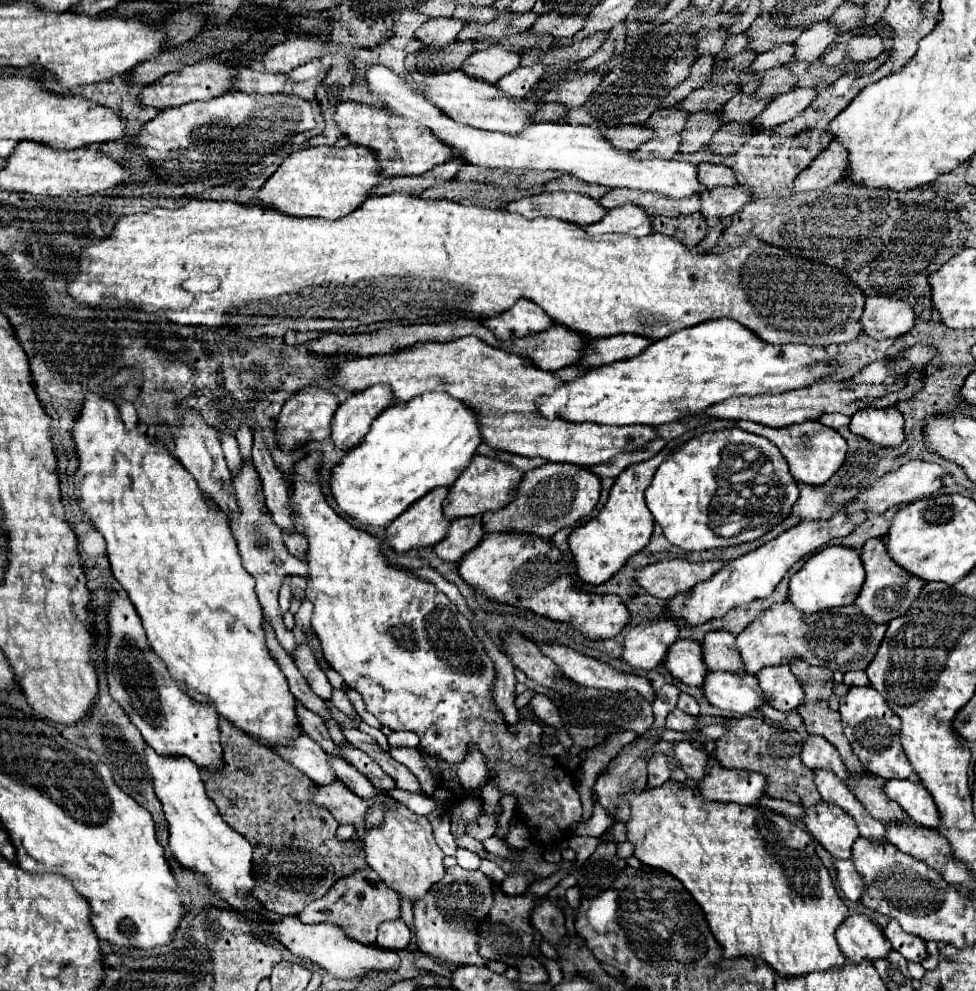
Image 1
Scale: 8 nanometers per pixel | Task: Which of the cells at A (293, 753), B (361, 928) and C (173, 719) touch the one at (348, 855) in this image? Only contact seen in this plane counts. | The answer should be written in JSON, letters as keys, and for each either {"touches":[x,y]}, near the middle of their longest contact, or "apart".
{"A":{"touches":[293,765]},"B":{"touches":[331,886]},"C":{"touches":[222,751]}}

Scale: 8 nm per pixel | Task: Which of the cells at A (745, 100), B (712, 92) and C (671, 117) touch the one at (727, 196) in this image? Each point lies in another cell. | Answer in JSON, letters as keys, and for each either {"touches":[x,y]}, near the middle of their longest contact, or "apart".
{"A":"apart","B":"apart","C":"apart"}

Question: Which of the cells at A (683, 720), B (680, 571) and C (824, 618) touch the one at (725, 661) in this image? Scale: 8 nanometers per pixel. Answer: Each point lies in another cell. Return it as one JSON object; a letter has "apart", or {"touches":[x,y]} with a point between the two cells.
{"A":"apart","B":"apart","C":{"touches":[739,653]}}

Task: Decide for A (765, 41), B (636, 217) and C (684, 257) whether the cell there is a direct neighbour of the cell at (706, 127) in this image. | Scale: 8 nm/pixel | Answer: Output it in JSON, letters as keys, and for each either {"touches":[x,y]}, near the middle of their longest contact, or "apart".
{"A":"apart","B":"apart","C":"apart"}

